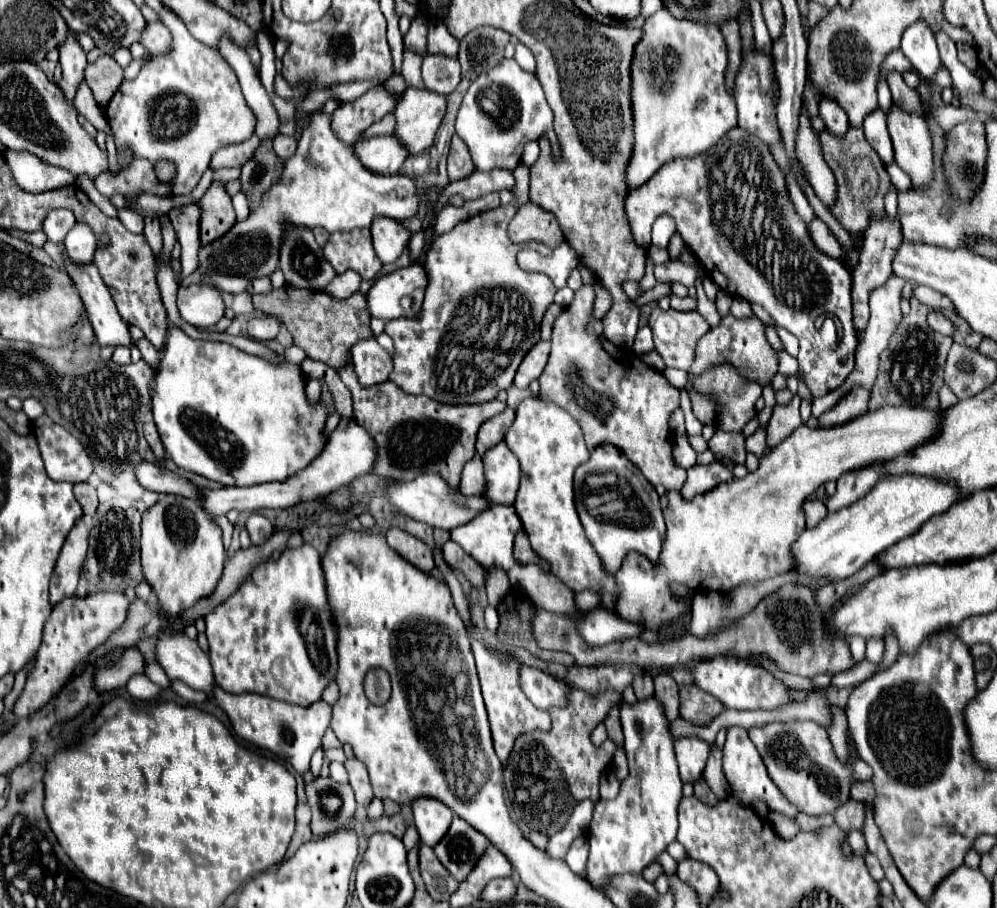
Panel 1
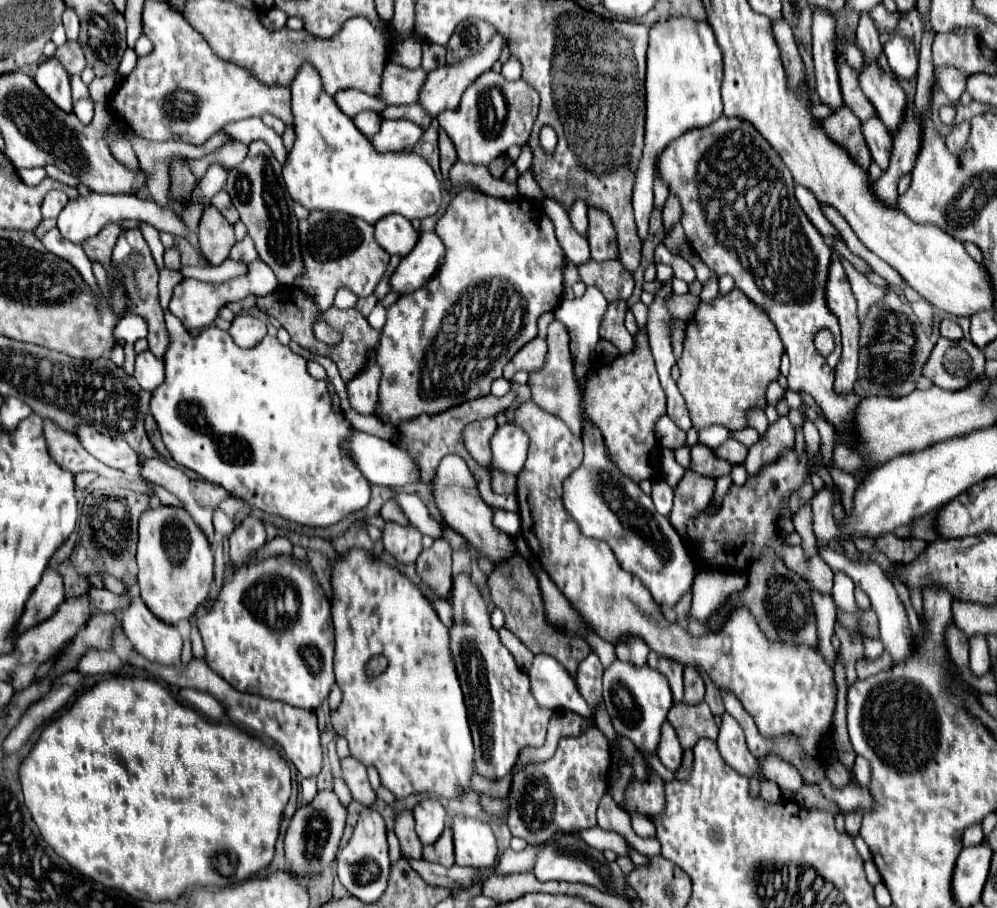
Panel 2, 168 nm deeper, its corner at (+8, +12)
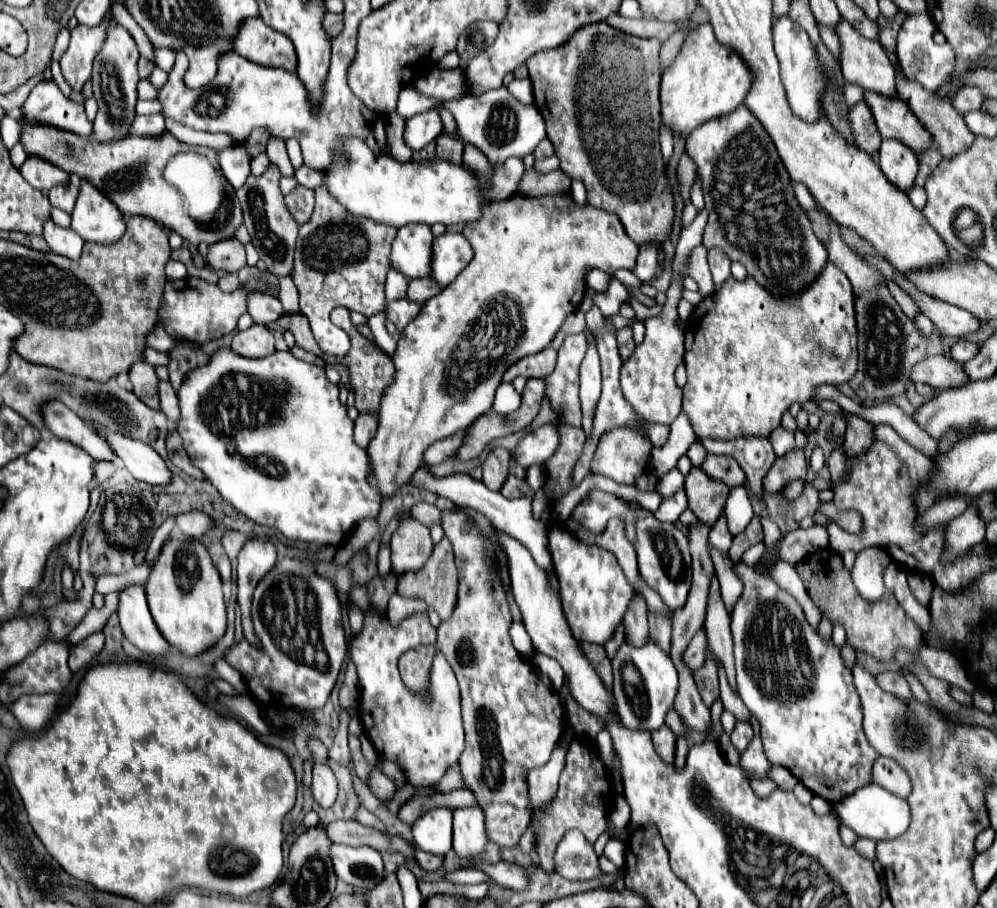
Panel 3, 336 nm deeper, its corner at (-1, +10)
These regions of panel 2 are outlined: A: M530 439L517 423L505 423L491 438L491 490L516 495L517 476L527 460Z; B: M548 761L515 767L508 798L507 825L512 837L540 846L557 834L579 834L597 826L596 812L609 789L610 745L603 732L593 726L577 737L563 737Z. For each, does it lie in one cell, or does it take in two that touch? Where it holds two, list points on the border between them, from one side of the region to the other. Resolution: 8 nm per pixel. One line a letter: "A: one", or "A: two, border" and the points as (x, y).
A: two, border (491, 467), (513, 473), (516, 476)
B: one

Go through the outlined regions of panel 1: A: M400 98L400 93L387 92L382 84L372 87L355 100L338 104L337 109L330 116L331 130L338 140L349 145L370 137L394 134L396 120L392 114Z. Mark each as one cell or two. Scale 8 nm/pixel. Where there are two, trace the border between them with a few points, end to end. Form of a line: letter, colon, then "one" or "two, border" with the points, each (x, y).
A: two, border (392, 113), (385, 114), (368, 126), (359, 135), (360, 139)

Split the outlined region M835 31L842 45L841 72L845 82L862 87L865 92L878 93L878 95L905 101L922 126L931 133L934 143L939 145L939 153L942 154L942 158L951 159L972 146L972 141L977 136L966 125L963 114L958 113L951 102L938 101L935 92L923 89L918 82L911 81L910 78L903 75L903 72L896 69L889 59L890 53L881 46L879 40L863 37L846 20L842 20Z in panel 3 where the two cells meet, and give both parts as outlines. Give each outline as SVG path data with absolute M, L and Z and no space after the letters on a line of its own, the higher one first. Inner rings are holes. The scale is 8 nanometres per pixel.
M842 20L842 23L835 31L842 45L841 72L845 82L862 87L865 92L878 93L878 95L889 98L898 98L896 82L898 69L889 59L890 53L881 46L879 40L863 37L846 20Z
M903 72L896 73L898 98L905 101L910 106L911 112L915 113L922 126L931 133L934 143L939 145L939 153L942 158L951 159L955 155L967 151L972 146L972 141L976 138L976 134L966 125L963 114L958 113L951 102L941 102L935 97L935 92L923 89L916 81L911 81L903 75Z

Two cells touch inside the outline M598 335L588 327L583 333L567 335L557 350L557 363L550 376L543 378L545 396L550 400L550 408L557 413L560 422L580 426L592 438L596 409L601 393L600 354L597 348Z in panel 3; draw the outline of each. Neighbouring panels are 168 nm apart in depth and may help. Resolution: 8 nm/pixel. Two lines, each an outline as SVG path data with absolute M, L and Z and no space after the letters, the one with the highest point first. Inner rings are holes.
M588 327L584 329L583 334L586 336L587 350L579 368L580 428L587 438L591 439L596 409L601 395L601 364L597 348L598 335Z
M583 333L567 335L557 350L557 363L550 376L543 378L545 396L560 422L572 426L581 424L579 399L579 368L587 350Z

